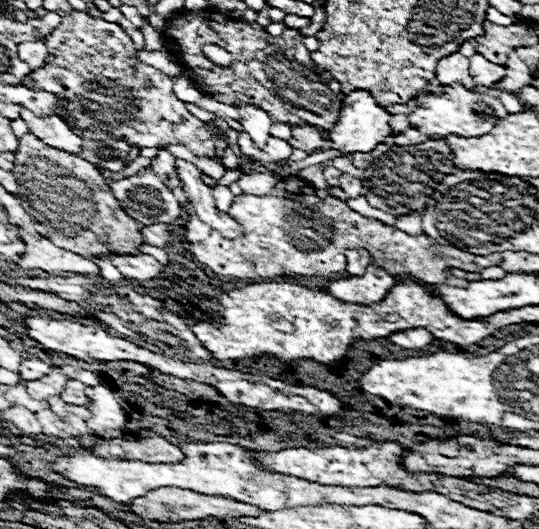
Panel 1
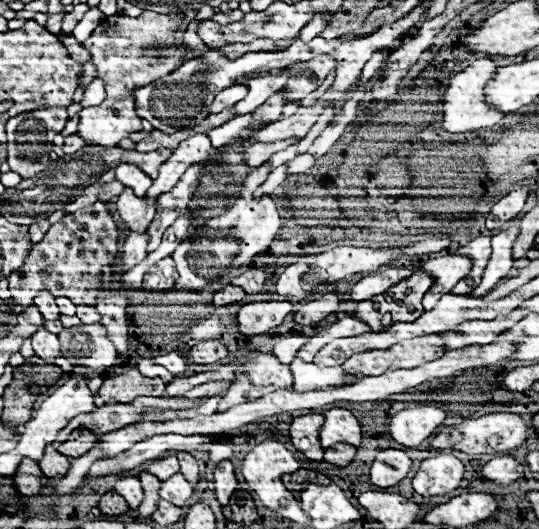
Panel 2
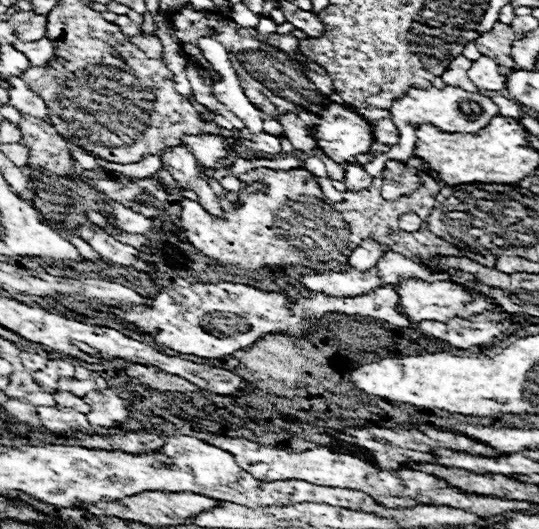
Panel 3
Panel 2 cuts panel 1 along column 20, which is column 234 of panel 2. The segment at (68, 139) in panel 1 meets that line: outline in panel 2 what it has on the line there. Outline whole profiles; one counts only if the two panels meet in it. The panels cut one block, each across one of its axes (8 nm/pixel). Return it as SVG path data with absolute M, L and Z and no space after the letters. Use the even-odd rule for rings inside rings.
M282 72L282 74L266 74L266 76L260 76L260 78L252 78L248 82L248 96L234 106L234 116L252 114L274 92L282 90L284 88L284 82L288 78L290 78L290 74L286 74L286 72Z

